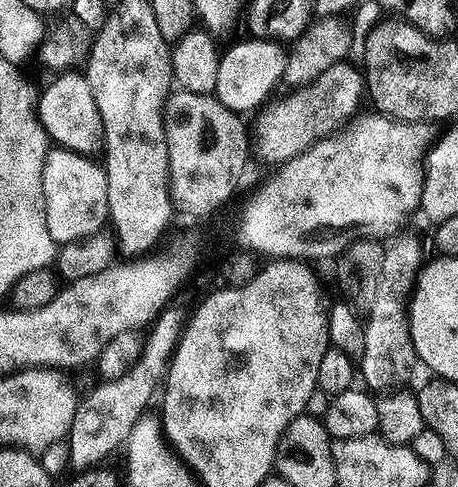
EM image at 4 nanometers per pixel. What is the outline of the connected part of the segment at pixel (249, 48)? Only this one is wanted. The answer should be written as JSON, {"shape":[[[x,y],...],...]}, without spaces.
{"shape":[[[247,38],[231,48],[224,49],[219,57],[217,81],[214,95],[234,112],[247,114],[247,111],[258,109],[269,97],[273,86],[283,77],[287,61],[286,47],[274,40]]]}

